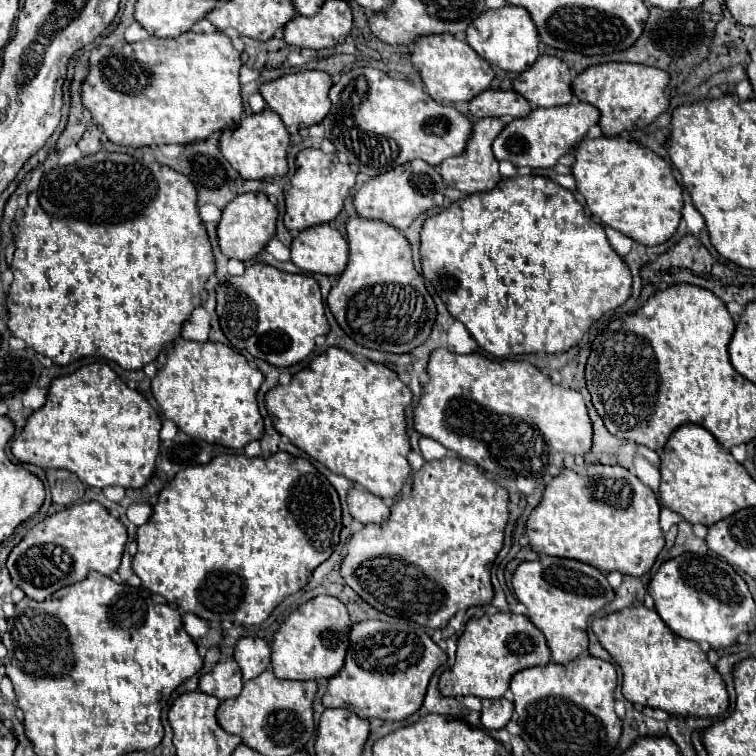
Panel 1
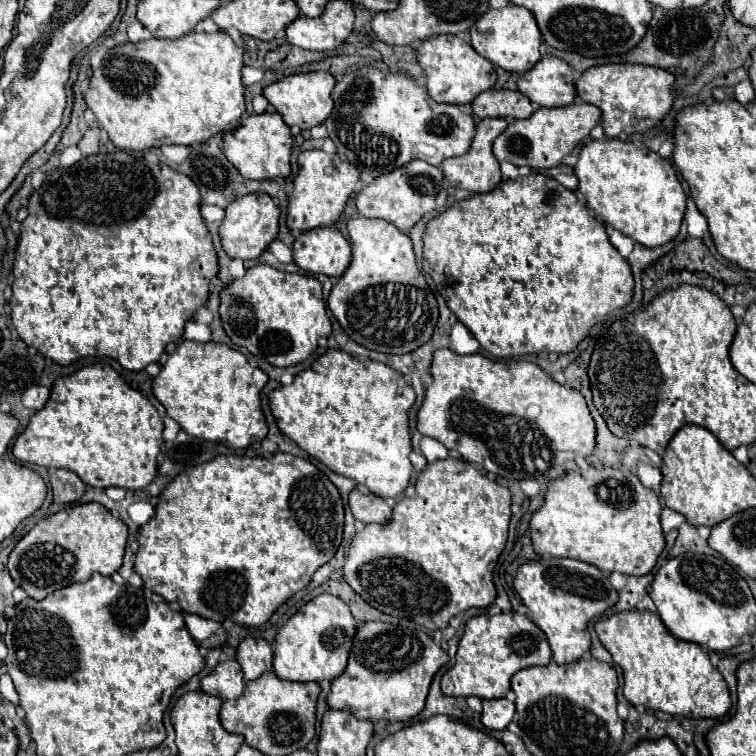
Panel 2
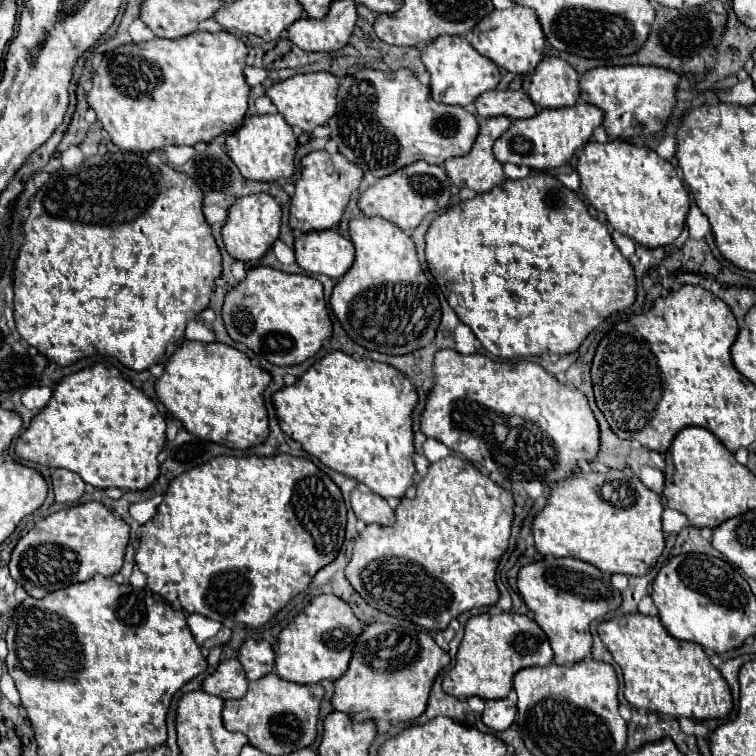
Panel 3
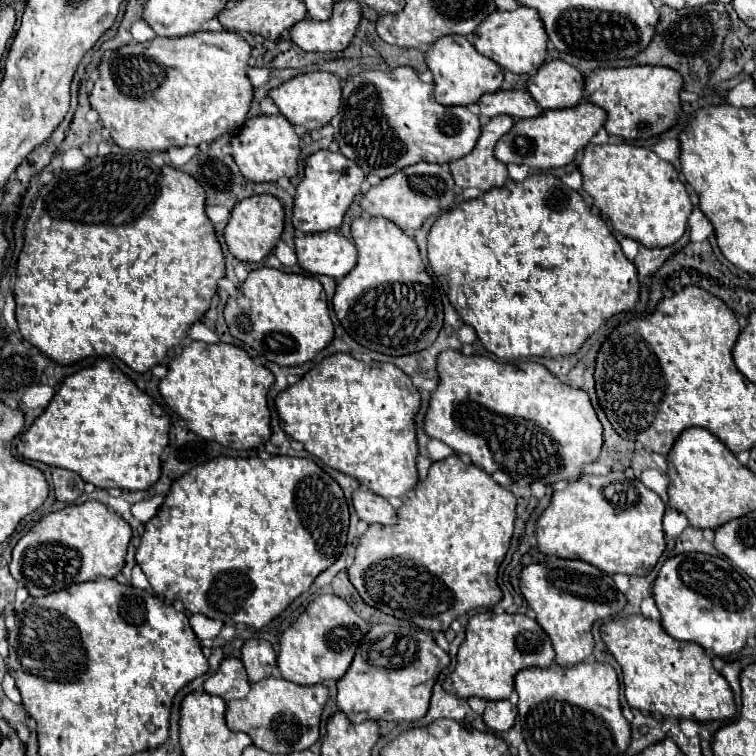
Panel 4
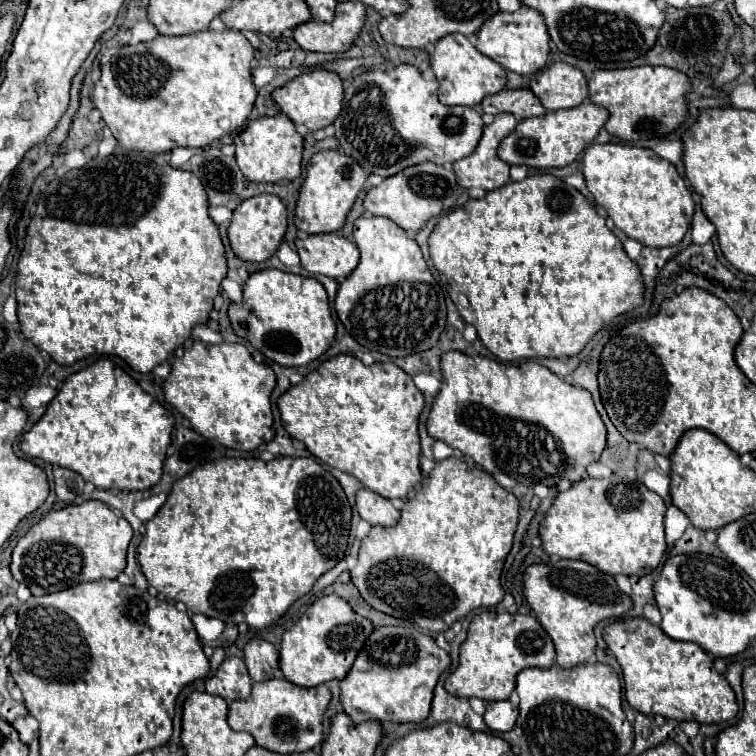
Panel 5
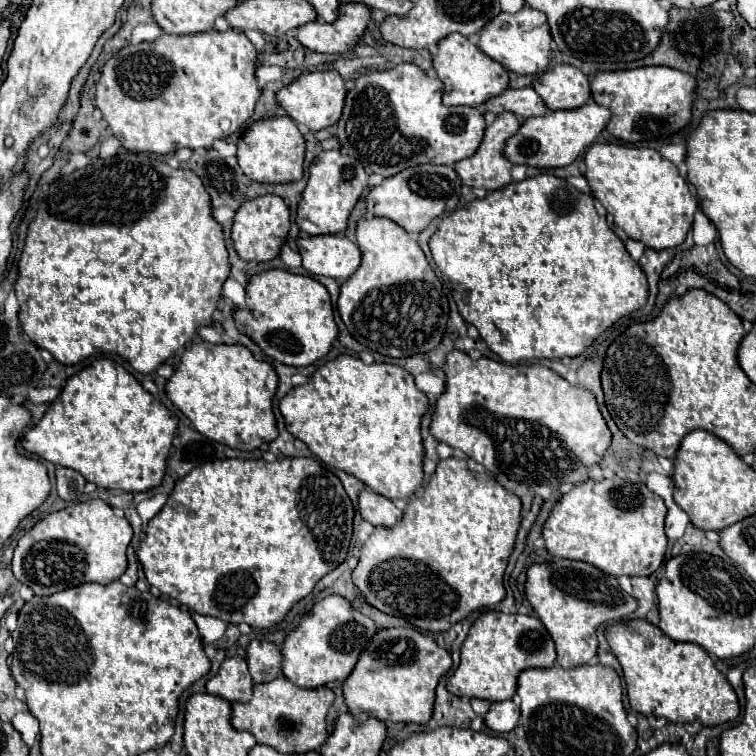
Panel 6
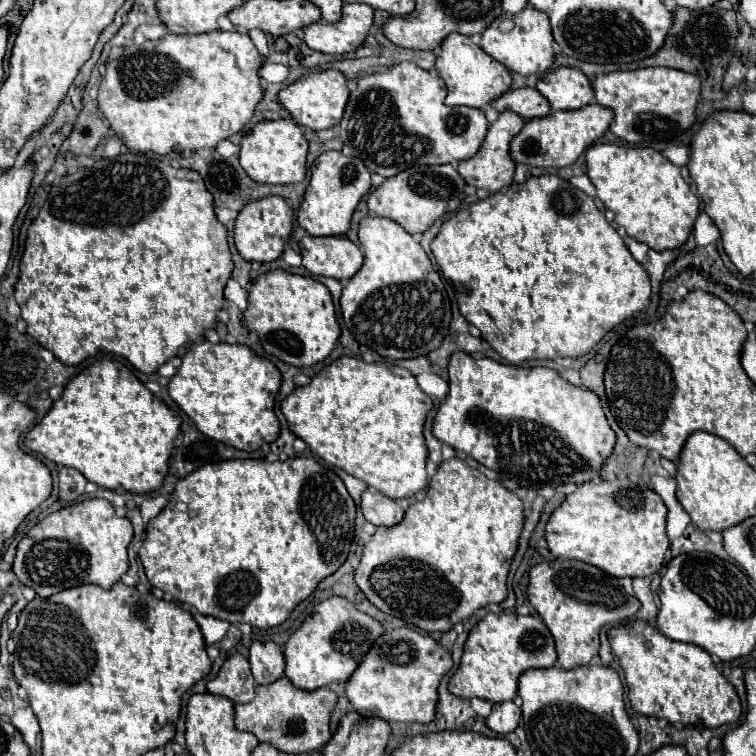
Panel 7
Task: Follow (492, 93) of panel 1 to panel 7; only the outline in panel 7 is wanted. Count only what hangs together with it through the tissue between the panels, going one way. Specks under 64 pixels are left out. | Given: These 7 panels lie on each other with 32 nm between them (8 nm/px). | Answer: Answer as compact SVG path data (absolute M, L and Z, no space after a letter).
M520 88L520 90L508 90L504 92L500 98L492 100L490 106L498 112L510 110L514 114L518 114L520 118L540 118L546 116L550 112L550 104L544 100L544 96L540 96L540 92L536 92L534 88Z

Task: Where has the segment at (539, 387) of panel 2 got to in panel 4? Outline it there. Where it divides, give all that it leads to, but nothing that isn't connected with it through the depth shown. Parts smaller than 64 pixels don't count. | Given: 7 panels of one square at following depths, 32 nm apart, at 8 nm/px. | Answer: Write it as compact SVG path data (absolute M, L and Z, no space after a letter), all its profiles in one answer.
M444 350L436 358L436 370L438 386L430 396L424 432L430 438L442 440L454 452L466 454L488 474L500 470L522 486L532 482L550 486L560 480L574 480L582 474L584 464L590 464L600 456L602 424L596 418L588 394L580 388L562 384L542 364L530 360L496 362L488 356L464 356L458 350Z

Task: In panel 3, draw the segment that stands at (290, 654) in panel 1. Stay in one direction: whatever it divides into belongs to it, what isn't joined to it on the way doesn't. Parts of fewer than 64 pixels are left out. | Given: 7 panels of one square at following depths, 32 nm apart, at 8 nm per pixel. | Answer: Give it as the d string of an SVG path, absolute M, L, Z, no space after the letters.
M334 594L316 596L292 622L278 634L278 650L276 650L276 672L280 678L312 684L320 680L336 680L352 658L352 648L356 642L356 634L364 630L364 624L352 614L350 606Z

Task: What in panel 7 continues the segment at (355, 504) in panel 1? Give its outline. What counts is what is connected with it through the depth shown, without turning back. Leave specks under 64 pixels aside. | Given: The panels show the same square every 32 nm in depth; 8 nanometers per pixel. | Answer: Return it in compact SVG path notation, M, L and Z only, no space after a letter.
M366 490L362 492L360 500L360 510L368 522L374 526L394 526L396 522L402 520L404 510L396 506L396 502L376 490Z

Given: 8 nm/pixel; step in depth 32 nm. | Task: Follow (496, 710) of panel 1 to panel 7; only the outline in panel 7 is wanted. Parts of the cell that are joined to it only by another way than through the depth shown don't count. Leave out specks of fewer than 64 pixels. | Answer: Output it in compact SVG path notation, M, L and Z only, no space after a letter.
M500 702L492 706L490 716L486 718L486 726L496 734L512 732L522 718L522 710L514 702Z

